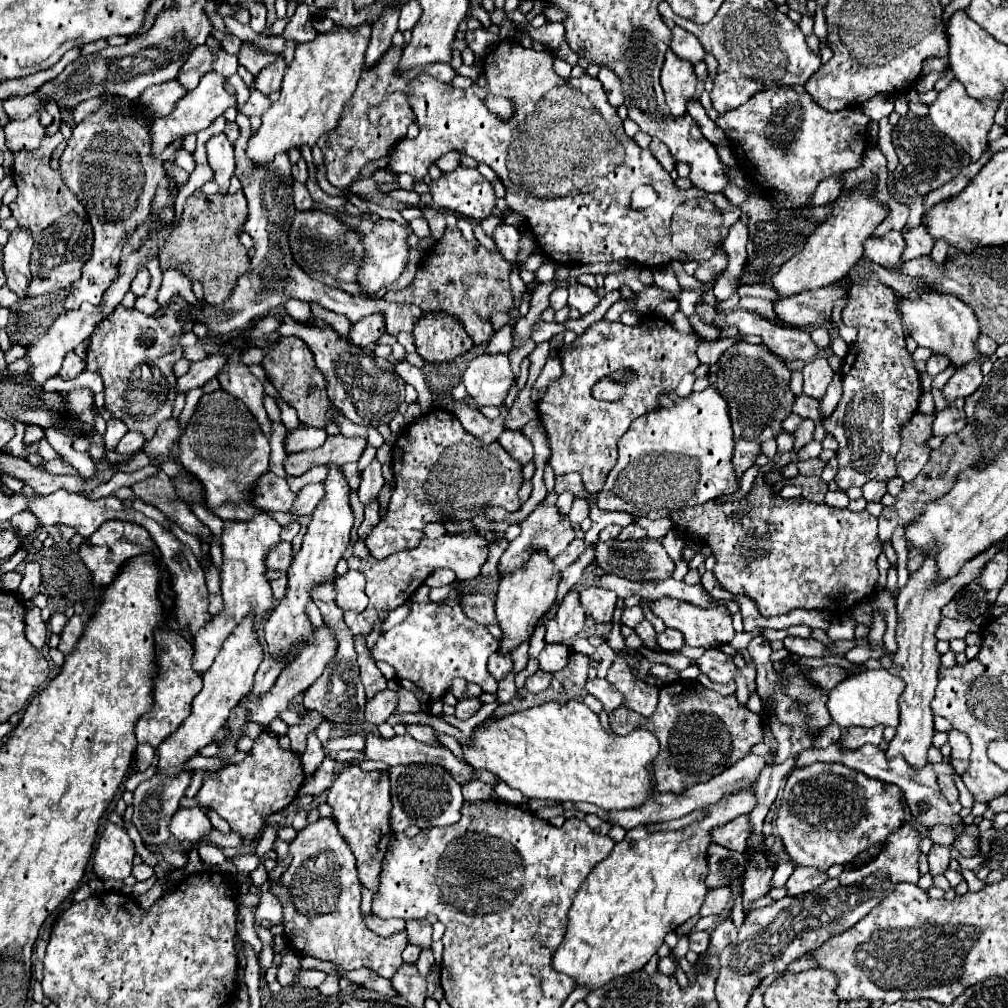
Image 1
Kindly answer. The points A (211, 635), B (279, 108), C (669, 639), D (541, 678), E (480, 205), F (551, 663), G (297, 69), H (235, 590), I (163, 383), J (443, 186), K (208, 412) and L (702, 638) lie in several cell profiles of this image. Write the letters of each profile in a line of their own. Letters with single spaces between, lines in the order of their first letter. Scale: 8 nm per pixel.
A H
B G
C
D
E J
F
I
K
L

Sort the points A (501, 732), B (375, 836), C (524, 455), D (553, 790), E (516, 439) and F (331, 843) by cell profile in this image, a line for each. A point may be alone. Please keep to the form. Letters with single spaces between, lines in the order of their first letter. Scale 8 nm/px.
A D
B
C E
F

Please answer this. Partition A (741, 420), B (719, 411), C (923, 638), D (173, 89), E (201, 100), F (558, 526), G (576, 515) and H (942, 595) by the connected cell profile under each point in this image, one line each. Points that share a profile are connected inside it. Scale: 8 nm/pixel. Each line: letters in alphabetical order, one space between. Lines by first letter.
A
B
C H
D
E
F
G

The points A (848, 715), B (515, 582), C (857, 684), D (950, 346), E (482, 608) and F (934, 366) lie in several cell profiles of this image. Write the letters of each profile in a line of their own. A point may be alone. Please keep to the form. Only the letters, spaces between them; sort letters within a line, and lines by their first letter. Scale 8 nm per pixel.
A C
B
D
E
F

